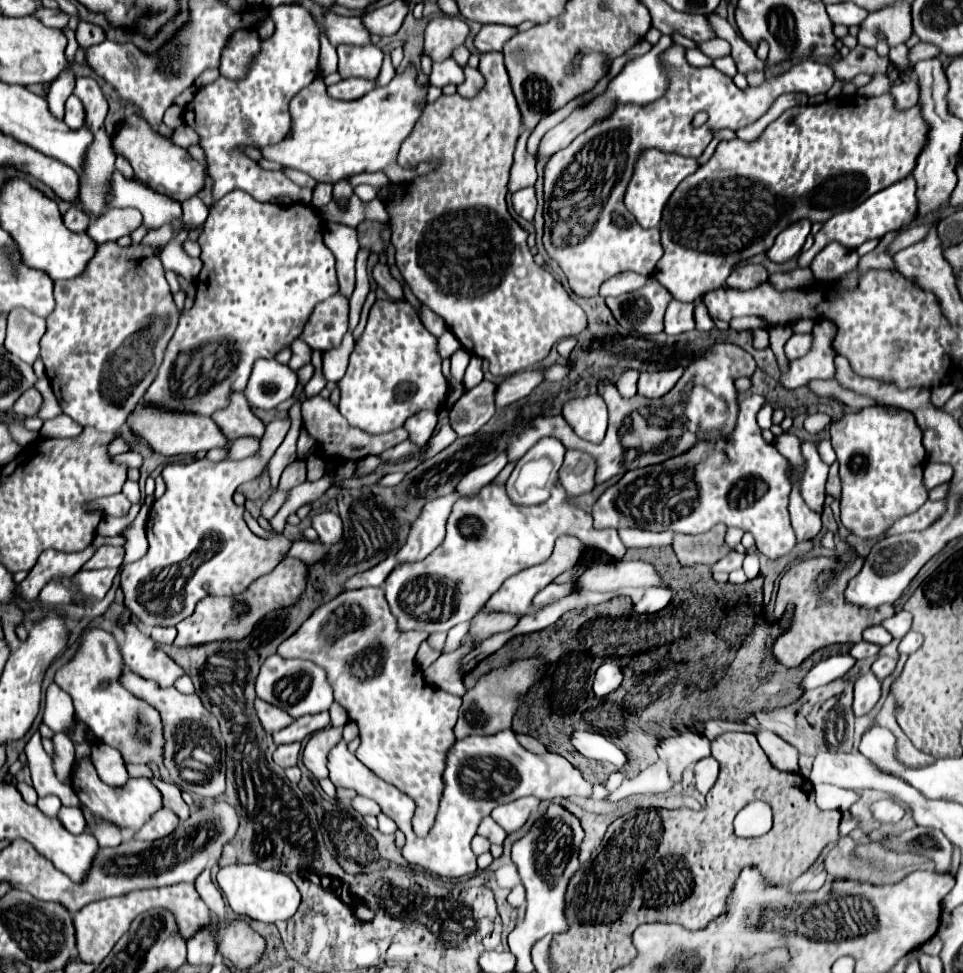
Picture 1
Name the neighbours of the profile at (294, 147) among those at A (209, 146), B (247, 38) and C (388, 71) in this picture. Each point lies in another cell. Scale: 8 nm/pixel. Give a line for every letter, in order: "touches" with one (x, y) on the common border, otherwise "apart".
A: touches (289, 114)
B: apart
C: touches (386, 84)

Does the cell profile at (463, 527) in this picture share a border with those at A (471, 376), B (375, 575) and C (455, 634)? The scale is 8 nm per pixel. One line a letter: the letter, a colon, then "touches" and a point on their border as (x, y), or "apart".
A: apart
B: touches (389, 574)
C: touches (457, 624)

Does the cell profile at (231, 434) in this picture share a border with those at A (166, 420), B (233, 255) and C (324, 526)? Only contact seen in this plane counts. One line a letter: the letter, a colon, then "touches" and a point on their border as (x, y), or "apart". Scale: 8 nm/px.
A: touches (219, 429)
B: touches (227, 402)
C: apart

